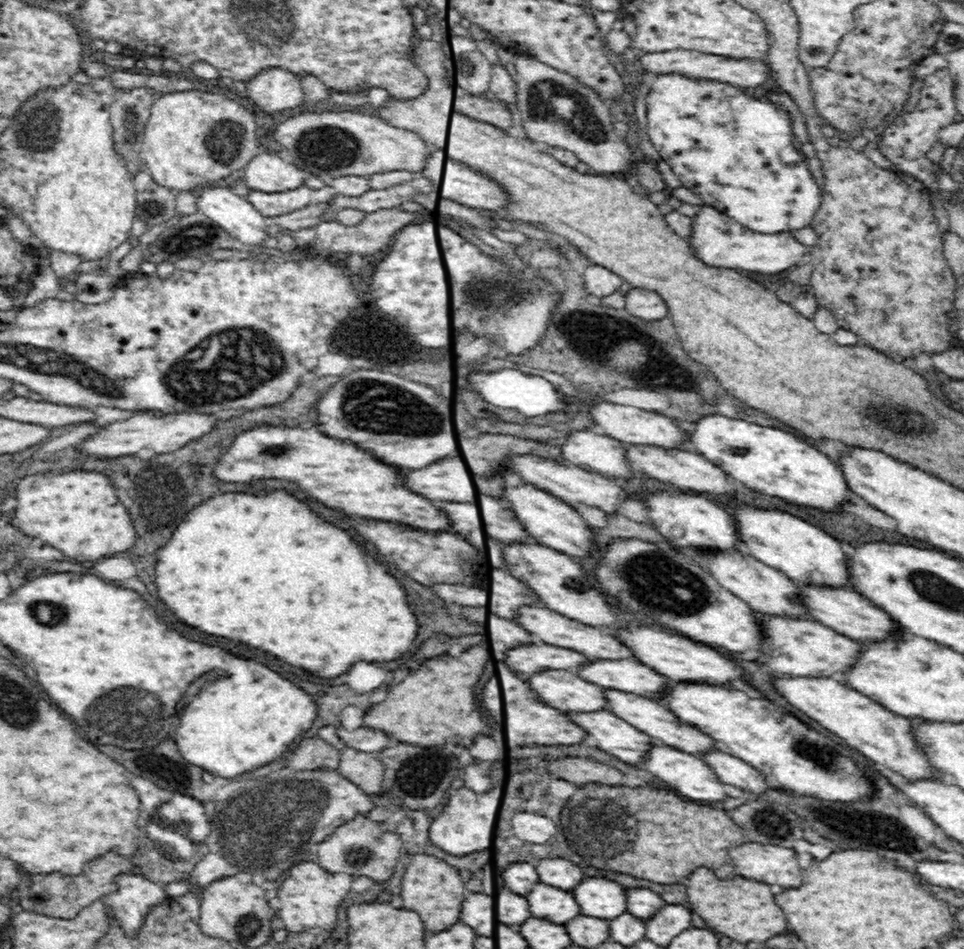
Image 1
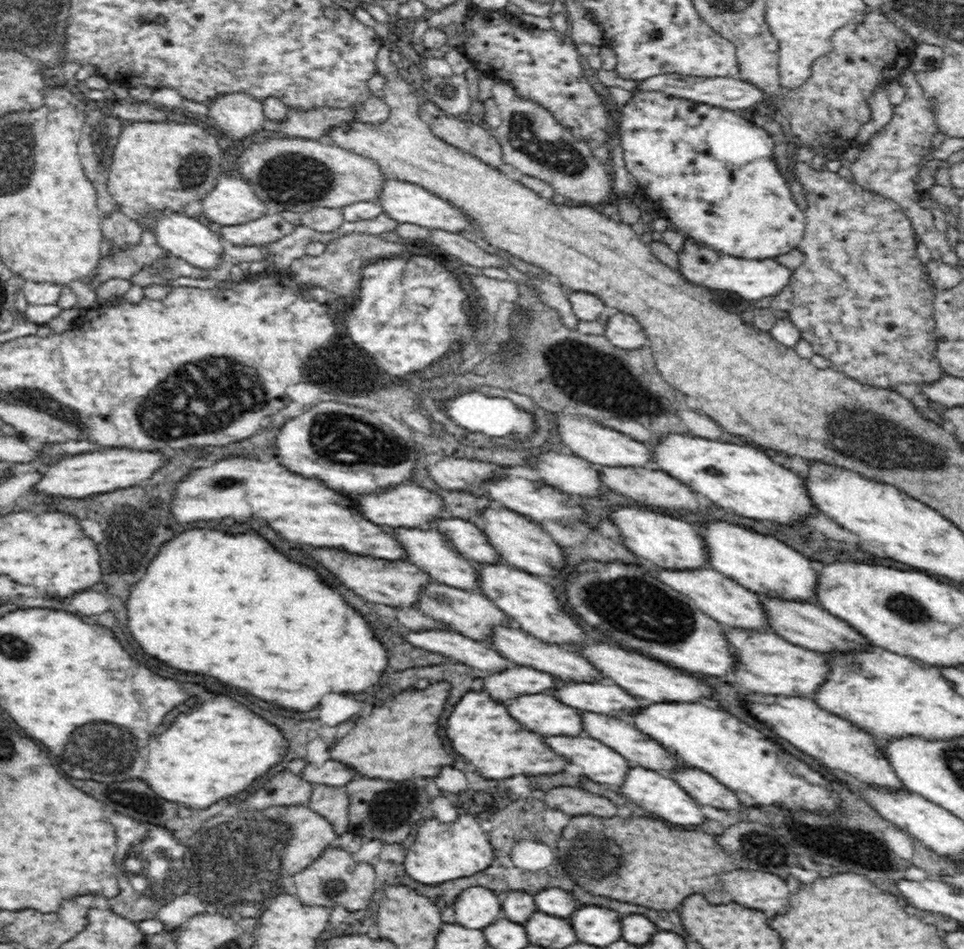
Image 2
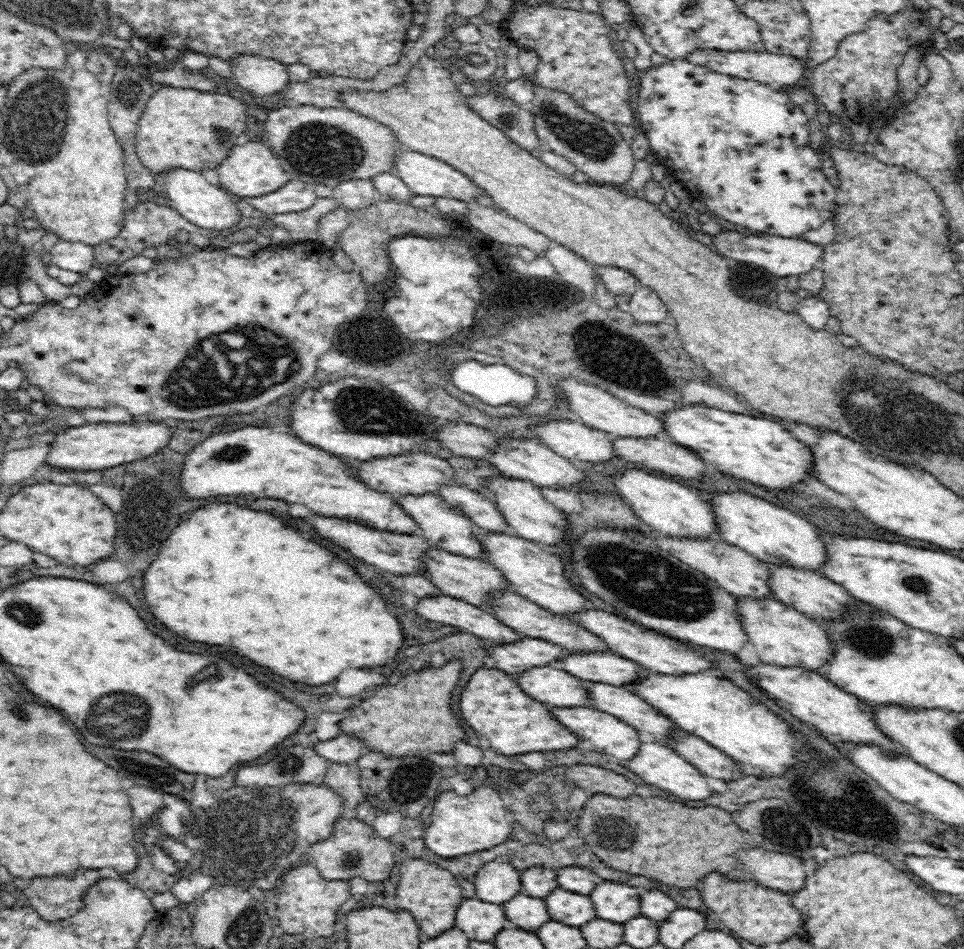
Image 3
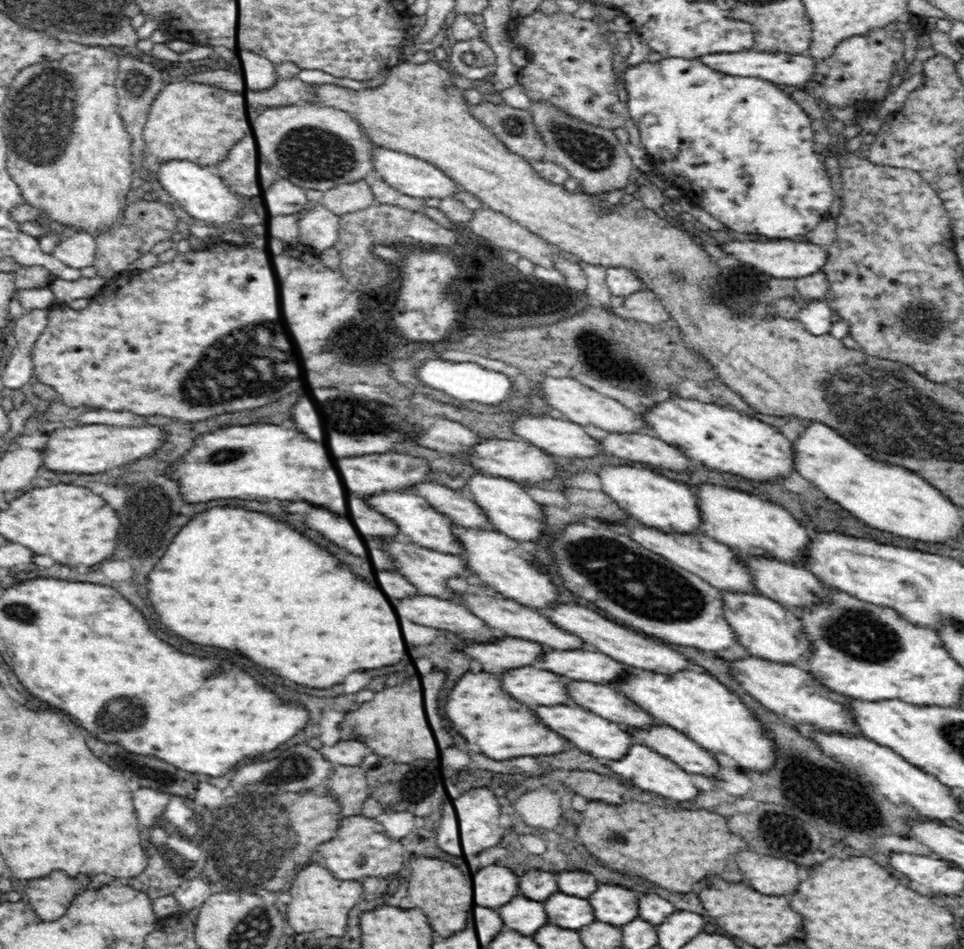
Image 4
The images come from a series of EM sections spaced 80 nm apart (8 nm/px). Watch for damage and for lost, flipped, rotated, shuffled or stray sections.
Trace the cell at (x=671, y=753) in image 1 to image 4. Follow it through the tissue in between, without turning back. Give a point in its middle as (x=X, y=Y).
(x=647, y=769)

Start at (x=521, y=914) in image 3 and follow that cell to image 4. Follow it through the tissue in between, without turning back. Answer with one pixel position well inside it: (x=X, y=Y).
(x=525, y=915)

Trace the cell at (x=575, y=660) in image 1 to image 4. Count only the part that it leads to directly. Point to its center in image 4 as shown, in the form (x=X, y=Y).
(x=496, y=658)

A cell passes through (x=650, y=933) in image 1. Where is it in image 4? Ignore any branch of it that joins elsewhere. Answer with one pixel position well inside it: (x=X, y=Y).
(x=681, y=927)

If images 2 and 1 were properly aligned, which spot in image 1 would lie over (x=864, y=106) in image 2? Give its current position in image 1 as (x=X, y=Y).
(x=890, y=84)

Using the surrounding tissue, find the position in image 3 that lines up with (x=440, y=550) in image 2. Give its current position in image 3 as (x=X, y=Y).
(x=462, y=522)

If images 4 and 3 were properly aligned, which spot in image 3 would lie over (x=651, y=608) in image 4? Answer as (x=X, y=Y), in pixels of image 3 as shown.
(x=655, y=607)

